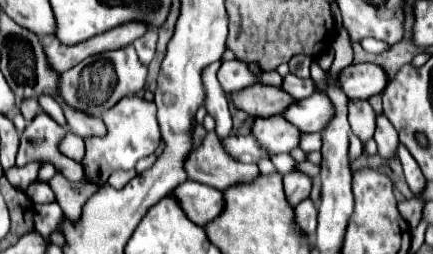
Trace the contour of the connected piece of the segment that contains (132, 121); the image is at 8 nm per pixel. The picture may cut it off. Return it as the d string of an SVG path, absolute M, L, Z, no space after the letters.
M139 95L123 97L117 105L103 111L101 119L107 127L107 133L103 137L85 137L85 157L81 159L85 177L97 185L105 183L115 169L133 169L139 159L155 153L161 143L155 105L153 101L145 101Z

